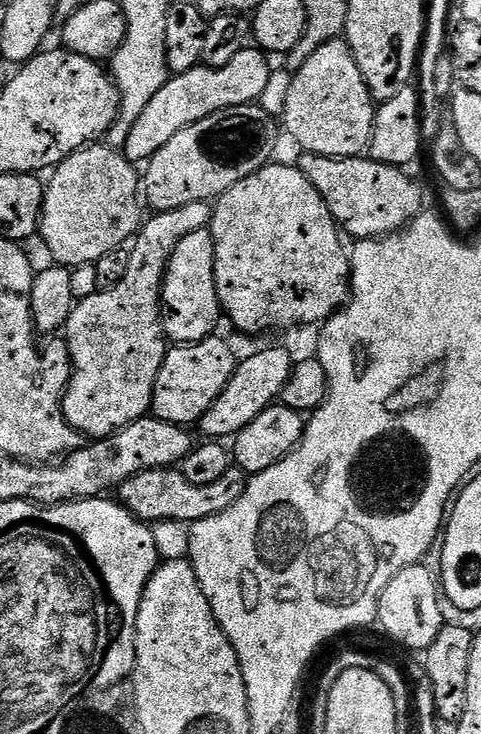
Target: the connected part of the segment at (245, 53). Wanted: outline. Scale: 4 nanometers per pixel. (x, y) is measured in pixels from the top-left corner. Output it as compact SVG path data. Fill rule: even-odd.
M245 46L234 59L221 68L205 68L175 73L172 80L165 79L161 83L158 94L146 102L146 110L138 117L138 122L130 130L130 138L126 138L122 155L133 162L147 162L178 130L186 130L202 118L210 118L218 110L226 110L243 104L255 104L259 101L262 90L270 82L274 68L268 65L269 57L255 46Z

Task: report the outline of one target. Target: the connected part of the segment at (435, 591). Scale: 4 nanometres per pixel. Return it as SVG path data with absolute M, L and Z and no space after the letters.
M424 562L406 566L398 570L398 574L390 578L386 590L382 590L376 611L378 628L394 643L413 648L418 654L423 653L446 625L446 612L440 609L440 600L442 604L442 592L433 569Z

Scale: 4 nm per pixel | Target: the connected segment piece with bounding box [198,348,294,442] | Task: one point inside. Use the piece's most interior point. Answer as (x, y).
(257, 382)

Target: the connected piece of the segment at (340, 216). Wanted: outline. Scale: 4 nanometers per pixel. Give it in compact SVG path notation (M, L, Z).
M301 151L299 155L300 173L322 194L322 202L326 202L326 210L330 210L337 225L356 240L387 236L403 228L425 207L423 190L404 173L407 171L403 167L383 164L364 154L334 158Z

